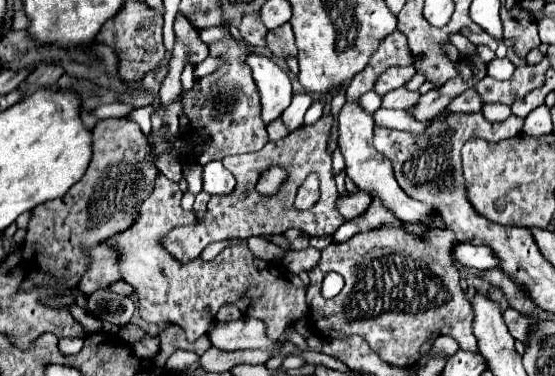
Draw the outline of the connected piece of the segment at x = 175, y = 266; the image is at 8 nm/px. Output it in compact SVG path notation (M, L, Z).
M158 175L156 187L152 195L142 205L140 217L136 223L120 233L110 237L104 245L114 245L122 251L120 273L122 279L134 287L134 293L140 299L140 317L148 323L178 323L184 327L190 341L208 333L208 325L214 323L216 313L222 305L230 303L240 309L242 315L254 317L266 323L266 335L276 341L288 325L298 321L308 313L308 305L304 305L304 285L296 277L296 287L290 283L292 279L274 269L270 273L270 263L256 259L248 245L240 245L240 257L232 257L232 247L226 247L216 259L204 263L202 259L194 259L188 263L176 261L168 251L162 249L160 239L170 229L178 225L196 223L196 215L192 211L184 211L180 207L180 189L178 183L172 183L164 175Z

